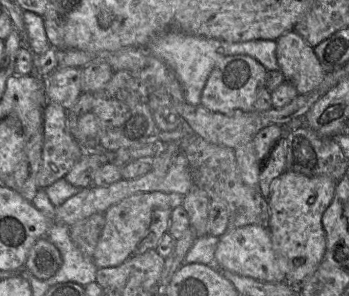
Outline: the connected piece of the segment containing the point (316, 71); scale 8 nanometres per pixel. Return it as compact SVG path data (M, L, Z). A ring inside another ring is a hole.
M291 30L277 41L276 58L279 70L301 95L318 87L327 72L302 36Z

